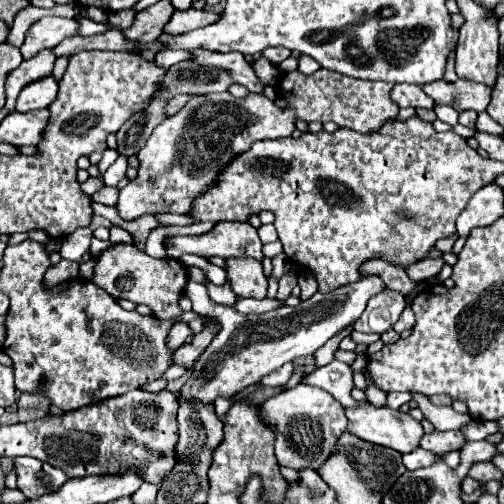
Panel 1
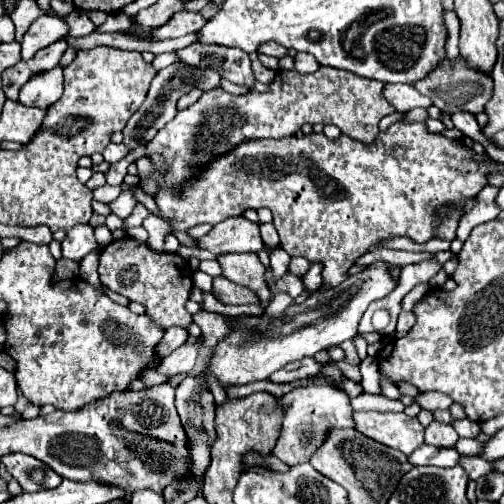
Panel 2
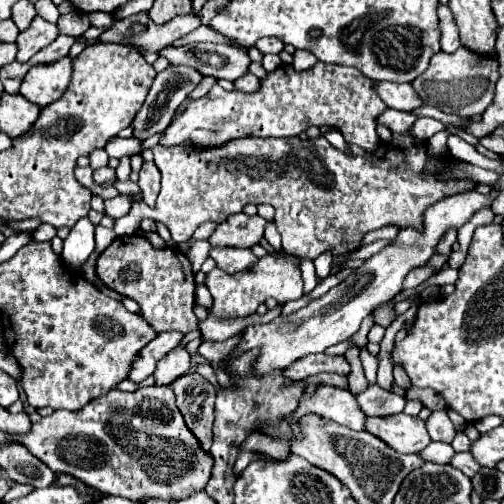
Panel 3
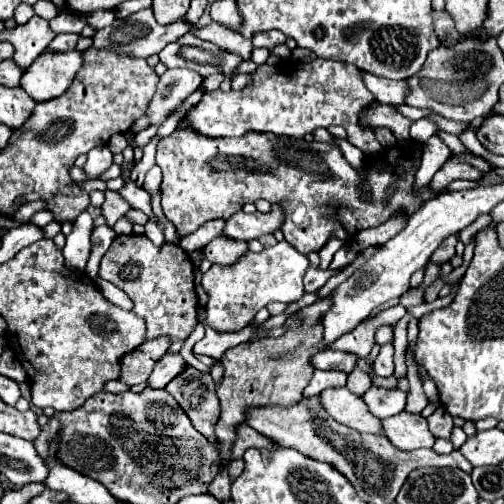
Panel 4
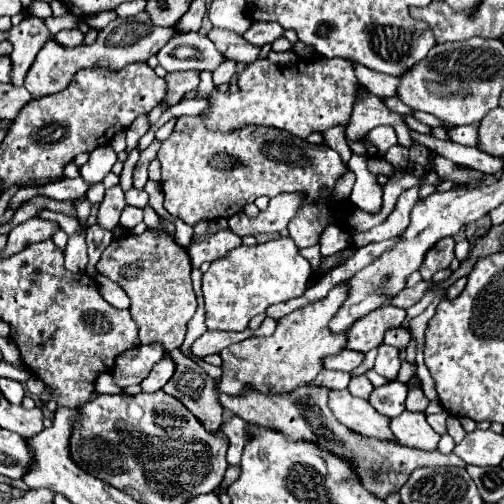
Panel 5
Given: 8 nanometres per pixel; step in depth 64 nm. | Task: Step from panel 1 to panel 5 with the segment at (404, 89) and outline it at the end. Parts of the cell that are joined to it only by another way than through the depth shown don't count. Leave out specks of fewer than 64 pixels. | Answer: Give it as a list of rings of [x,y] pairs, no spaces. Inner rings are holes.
[[[354,62],[354,72],[356,78],[362,86],[366,86],[372,94],[376,94],[378,98],[388,98],[388,96],[396,96],[396,88],[398,88],[398,78],[364,68],[362,64]]]

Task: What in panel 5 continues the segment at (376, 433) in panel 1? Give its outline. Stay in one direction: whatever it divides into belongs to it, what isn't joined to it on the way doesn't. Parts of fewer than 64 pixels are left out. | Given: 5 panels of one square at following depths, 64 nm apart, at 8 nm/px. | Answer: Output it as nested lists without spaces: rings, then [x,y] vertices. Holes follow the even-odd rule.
[[[402,412],[400,416],[392,418],[390,424],[396,440],[408,448],[420,450],[436,450],[440,442],[440,434],[436,434],[430,424],[426,422],[424,414],[418,412]]]

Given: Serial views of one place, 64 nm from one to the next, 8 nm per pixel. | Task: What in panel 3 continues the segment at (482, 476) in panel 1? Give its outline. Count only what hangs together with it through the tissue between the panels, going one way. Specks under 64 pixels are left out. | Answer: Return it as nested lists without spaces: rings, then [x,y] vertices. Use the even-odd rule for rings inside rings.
[[[458,452],[458,454],[454,454],[454,458],[450,460],[450,466],[462,470],[470,478],[474,476],[474,472],[480,470],[480,464],[476,464],[476,460],[472,460],[470,452]]]

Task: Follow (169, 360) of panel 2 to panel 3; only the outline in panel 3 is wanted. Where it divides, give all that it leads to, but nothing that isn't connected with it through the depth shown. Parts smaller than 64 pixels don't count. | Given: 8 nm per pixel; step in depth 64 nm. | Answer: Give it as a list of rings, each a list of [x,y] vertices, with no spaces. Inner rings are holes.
[[[174,348],[162,360],[158,360],[154,370],[154,380],[158,386],[168,386],[178,376],[190,370],[190,354],[184,348]]]

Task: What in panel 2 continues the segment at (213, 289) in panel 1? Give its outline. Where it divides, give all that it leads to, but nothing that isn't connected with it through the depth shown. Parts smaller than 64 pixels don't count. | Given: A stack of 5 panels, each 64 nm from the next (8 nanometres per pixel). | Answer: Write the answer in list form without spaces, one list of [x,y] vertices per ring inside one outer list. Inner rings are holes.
[[[200,270],[193,273],[193,283],[201,290],[210,293],[212,291],[212,278],[208,274]]]

